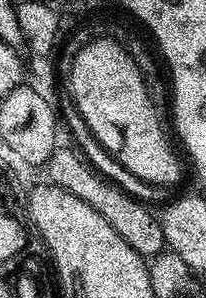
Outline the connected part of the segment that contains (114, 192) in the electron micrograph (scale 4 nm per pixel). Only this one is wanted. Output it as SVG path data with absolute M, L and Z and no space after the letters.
M63 145L56 146L45 165L46 178L61 189L73 193L73 197L81 197L85 205L93 205L93 209L97 209L97 213L101 213L101 217L105 217L105 221L109 221L109 225L113 225L113 229L117 229L117 233L121 233L121 237L125 237L125 241L139 255L154 257L160 254L165 242L156 212L151 212L154 210L146 202L140 202L100 175L78 150L72 150Z

